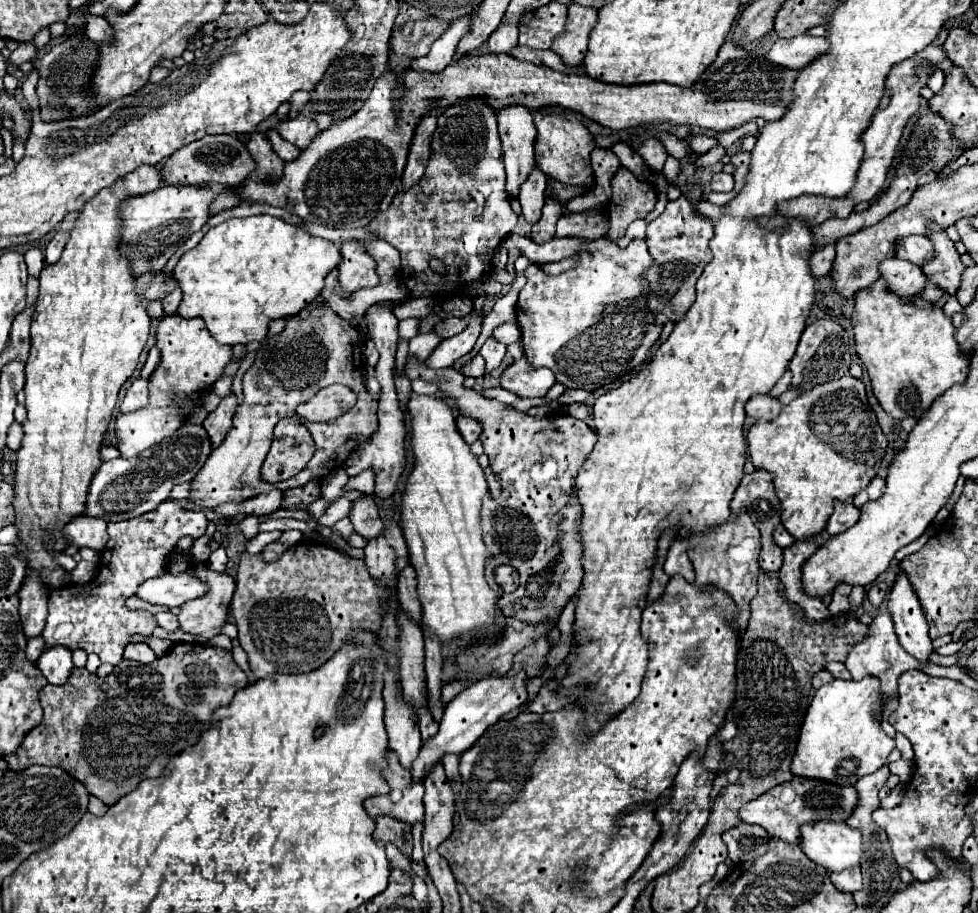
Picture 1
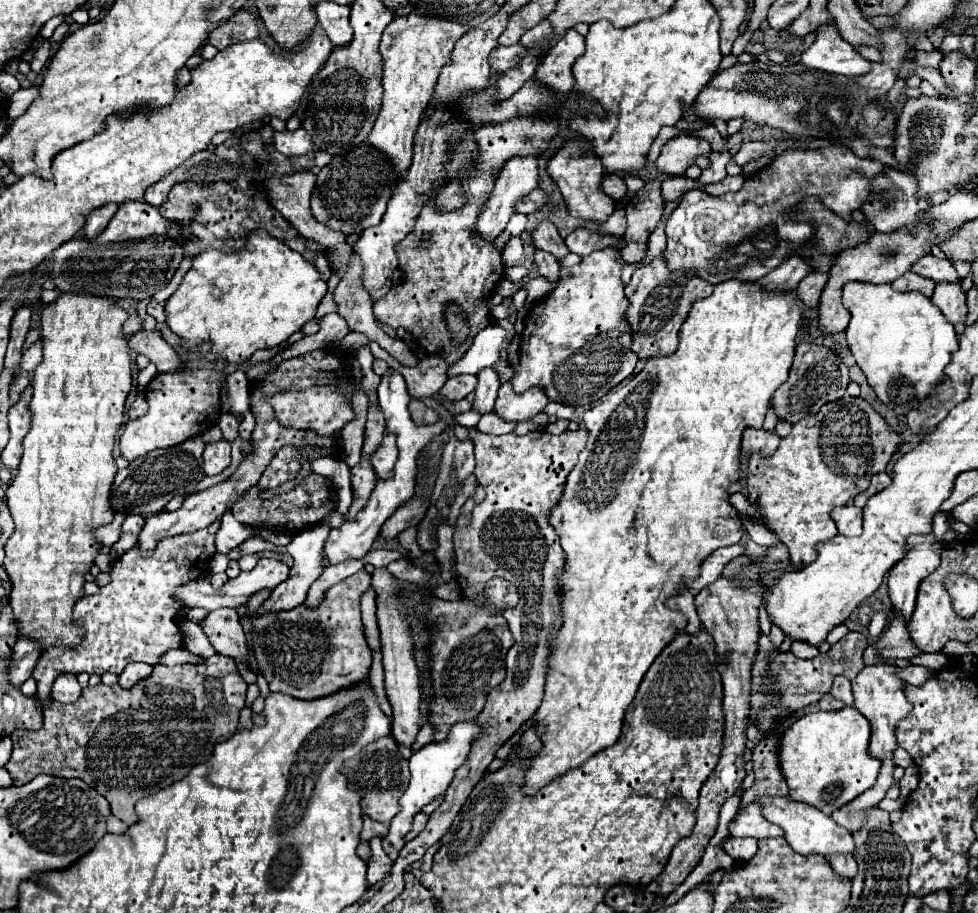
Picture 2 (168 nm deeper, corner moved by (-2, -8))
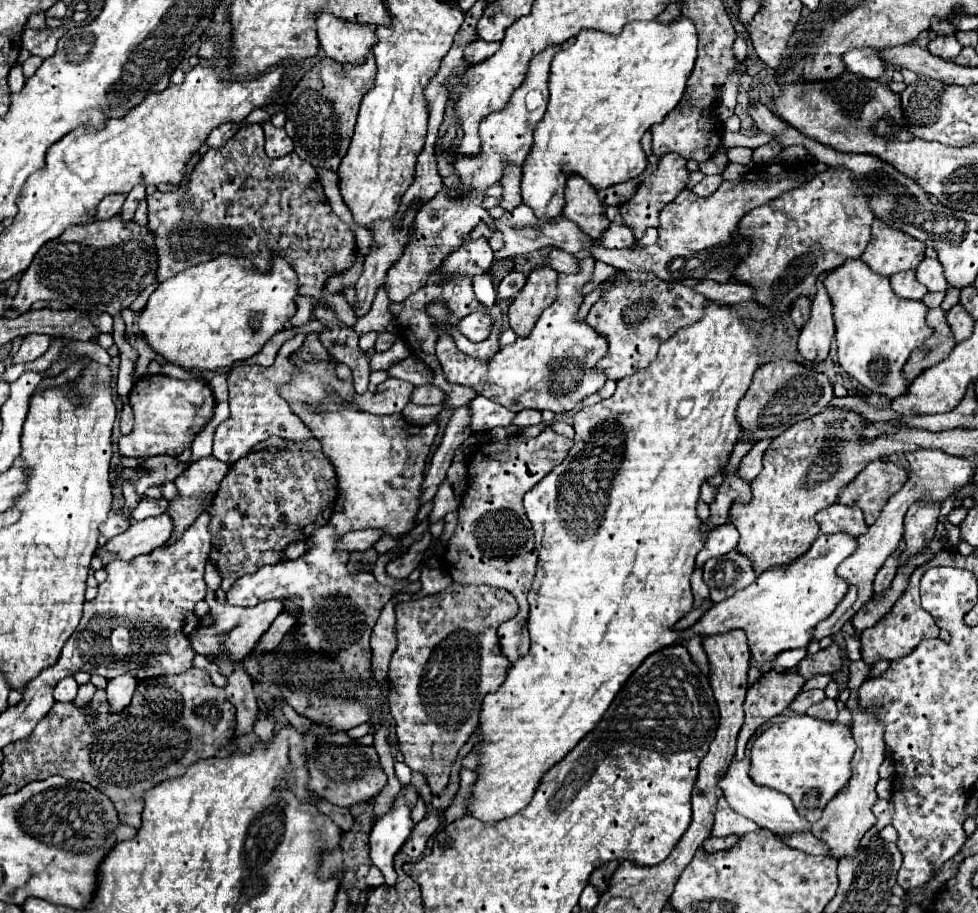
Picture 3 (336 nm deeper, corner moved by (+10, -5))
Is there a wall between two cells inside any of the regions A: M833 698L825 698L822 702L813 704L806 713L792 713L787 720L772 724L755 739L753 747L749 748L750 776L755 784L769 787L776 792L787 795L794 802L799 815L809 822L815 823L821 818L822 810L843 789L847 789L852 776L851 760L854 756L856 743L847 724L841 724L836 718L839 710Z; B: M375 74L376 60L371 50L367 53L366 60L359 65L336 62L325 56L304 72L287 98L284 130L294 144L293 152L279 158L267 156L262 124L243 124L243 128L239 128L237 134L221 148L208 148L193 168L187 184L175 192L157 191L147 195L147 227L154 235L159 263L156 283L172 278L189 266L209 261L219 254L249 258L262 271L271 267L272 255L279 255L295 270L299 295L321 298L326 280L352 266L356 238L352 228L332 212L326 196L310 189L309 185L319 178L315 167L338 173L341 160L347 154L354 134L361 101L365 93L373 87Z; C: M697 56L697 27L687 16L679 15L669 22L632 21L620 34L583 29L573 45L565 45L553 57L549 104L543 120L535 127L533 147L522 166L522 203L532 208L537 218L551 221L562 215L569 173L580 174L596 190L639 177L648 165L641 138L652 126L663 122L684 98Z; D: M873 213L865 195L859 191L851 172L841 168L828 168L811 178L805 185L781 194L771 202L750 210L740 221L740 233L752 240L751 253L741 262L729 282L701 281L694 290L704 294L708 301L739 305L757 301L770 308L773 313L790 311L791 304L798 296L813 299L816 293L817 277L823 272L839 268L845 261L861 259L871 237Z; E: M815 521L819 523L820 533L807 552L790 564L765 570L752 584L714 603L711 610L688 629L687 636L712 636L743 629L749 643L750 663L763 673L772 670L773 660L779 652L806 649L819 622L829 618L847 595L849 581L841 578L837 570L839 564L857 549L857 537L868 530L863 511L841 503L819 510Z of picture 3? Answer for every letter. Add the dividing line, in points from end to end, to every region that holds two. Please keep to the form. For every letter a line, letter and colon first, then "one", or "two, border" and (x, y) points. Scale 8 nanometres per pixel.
A: two, border (805, 713), (824, 720), (835, 720)
B: two, border (293, 151), (306, 159), (314, 167)
C: one
D: two, border (733, 279), (749, 283), (754, 288), (753, 299)
E: two, border (820, 533), (834, 533), (843, 530), (856, 537)

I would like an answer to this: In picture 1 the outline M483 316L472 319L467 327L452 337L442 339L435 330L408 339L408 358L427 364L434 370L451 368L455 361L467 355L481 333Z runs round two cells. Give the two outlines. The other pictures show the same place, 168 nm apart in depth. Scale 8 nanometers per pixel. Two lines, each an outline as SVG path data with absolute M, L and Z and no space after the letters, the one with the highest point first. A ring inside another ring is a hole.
M483 316L474 318L463 331L441 340L436 352L428 357L428 362L426 362L428 367L434 370L451 368L455 361L458 361L463 355L467 355L479 338L482 322Z
M435 330L429 333L418 334L408 339L408 358L414 358L414 360L418 360L420 364L426 364L428 357L436 352L438 345L441 344L441 340L443 339Z

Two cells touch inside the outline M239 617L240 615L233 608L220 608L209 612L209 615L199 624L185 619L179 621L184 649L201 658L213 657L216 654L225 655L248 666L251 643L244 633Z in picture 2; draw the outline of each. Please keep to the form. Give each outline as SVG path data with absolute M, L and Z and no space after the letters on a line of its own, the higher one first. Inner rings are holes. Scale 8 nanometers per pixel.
M220 608L209 612L198 625L203 628L216 654L231 657L248 666L251 643L239 617L233 608Z
M185 619L179 621L179 624L183 636L184 649L190 651L191 654L199 655L201 658L209 658L216 655L215 649L201 626Z

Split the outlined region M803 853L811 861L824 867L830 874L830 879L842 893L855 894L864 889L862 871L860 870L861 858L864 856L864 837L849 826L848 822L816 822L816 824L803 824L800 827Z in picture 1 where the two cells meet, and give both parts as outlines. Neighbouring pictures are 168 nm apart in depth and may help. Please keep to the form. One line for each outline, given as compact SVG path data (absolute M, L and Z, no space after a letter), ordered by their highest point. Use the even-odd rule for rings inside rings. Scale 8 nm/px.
M816 822L816 824L803 824L800 827L803 853L811 861L824 867L829 874L840 873L846 869L860 868L861 858L864 856L864 837L849 826L848 822Z
M860 868L846 869L840 873L830 874L830 879L842 893L855 894L864 889L864 881L862 881L862 871Z

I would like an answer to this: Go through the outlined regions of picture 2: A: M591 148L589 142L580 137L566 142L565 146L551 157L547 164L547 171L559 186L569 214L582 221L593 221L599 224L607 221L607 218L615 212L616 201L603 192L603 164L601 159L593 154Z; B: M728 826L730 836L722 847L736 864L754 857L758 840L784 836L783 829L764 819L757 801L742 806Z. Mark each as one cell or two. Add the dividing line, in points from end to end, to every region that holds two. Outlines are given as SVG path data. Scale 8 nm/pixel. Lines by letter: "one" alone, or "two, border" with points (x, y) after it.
A: one
B: two, border (730, 836), (749, 836), (757, 840)

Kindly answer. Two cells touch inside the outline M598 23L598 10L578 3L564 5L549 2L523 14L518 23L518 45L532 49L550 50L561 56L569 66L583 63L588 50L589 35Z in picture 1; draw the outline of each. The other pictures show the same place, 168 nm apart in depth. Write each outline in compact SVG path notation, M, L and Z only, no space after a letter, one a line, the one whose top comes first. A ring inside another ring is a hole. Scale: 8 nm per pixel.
M549 2L523 14L518 23L518 45L532 49L551 50L556 38L564 33L568 5Z
M578 3L568 5L565 31L556 38L550 51L560 55L569 66L582 64L588 50L589 35L597 23L597 9Z

